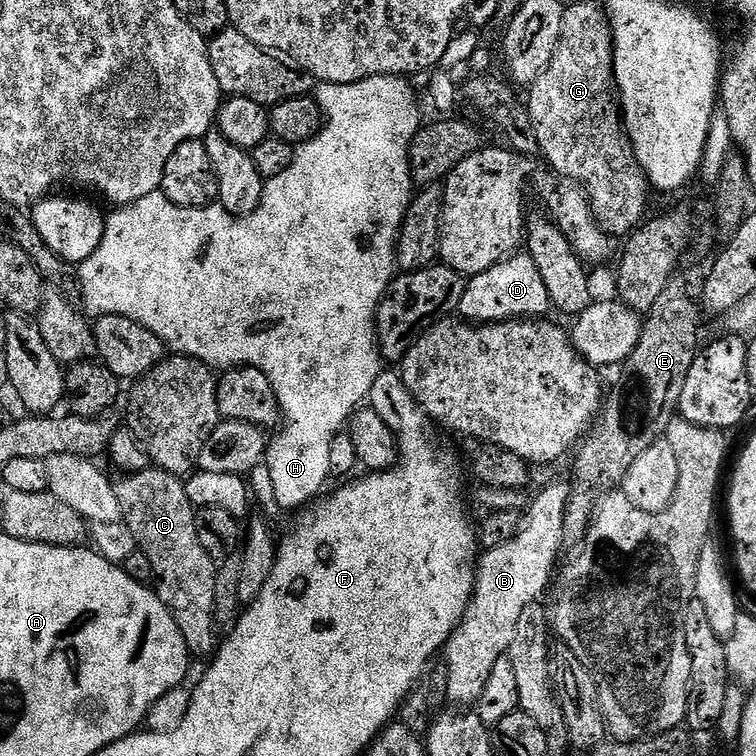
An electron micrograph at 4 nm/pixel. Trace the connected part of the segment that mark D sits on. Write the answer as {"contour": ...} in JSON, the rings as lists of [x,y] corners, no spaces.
{"contour":[[[513,254],[465,283],[458,312],[465,321],[483,326],[521,318],[544,318],[551,308],[552,299],[546,290],[546,282],[542,282],[542,274],[538,274],[538,266],[534,266],[531,256]]]}

